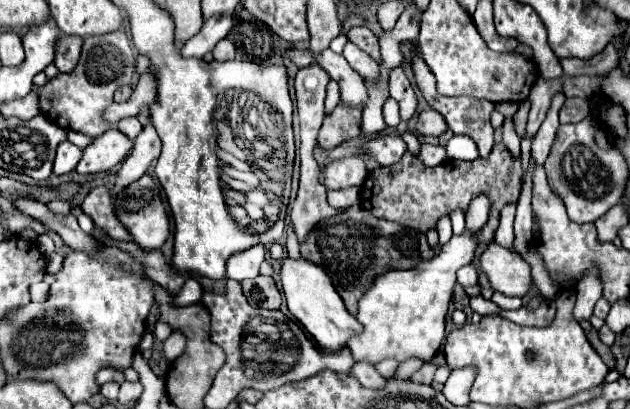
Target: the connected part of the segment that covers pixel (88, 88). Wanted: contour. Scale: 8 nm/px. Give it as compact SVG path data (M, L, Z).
M114 31L106 35L86 37L82 45L82 55L74 71L58 73L48 79L46 85L32 85L32 95L38 101L42 115L68 131L80 131L88 137L100 137L110 129L110 123L104 119L106 109L112 105L112 95L118 87L130 85L134 75L134 55L124 31Z

